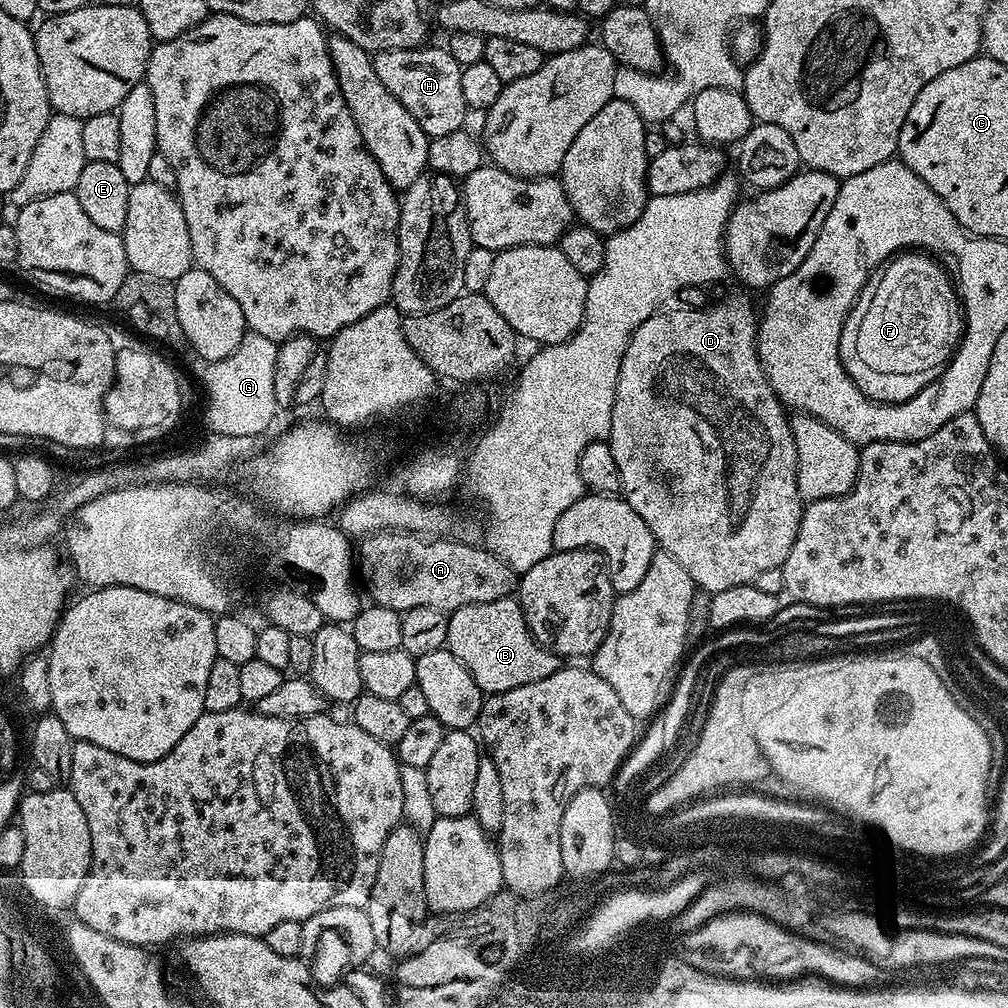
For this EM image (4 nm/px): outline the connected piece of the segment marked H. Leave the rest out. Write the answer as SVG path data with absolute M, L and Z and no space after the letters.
M428 47L382 50L373 55L372 61L374 70L378 70L378 78L382 78L382 86L410 110L414 122L418 122L431 138L461 131L465 127L464 119L470 116L470 109L466 106L466 98L462 98L460 64L454 62L447 47Z

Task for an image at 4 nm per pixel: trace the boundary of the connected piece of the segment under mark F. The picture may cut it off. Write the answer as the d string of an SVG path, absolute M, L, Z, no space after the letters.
M904 250L891 257L891 260L879 269L878 275L869 279L868 283L864 285L856 303L853 304L852 309L844 317L844 329L840 335L840 360L844 364L846 374L854 382L854 386L858 386L858 390L862 390L862 394L866 394L870 399L879 402L879 404L901 404L906 402L910 398L914 398L914 394L918 394L918 390L922 390L932 383L937 376L941 376L948 366L948 361L952 359L956 352L961 336L964 334L962 301L957 289L954 287L953 277L949 273L948 277L932 260L935 259L931 255L920 250Z

